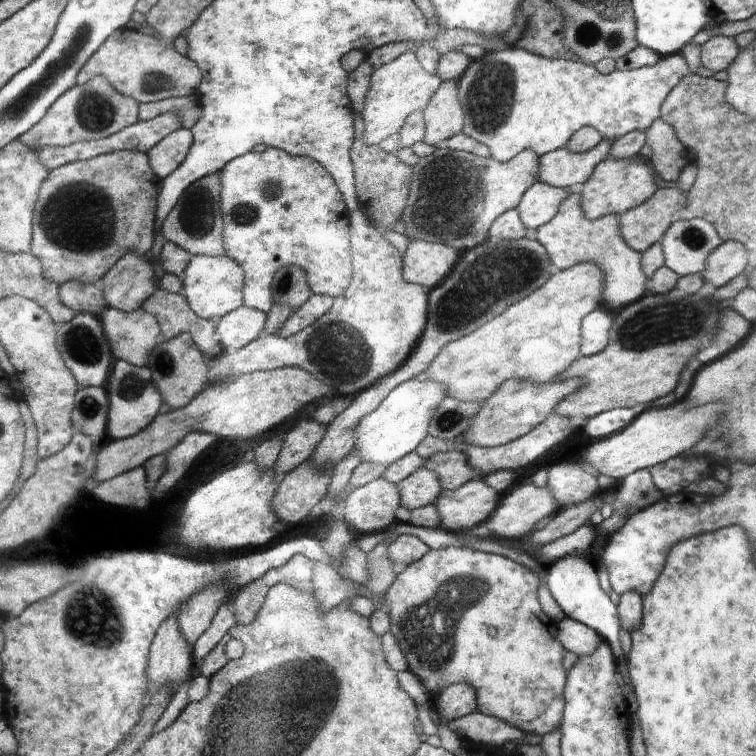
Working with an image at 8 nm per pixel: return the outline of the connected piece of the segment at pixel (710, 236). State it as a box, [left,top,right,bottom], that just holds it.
[661,218,723,277]

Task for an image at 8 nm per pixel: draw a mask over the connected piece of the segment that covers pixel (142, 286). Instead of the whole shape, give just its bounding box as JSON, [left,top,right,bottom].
[100,252,156,312]

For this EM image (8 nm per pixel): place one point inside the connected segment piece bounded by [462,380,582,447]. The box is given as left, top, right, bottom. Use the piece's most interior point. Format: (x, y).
(521, 405)

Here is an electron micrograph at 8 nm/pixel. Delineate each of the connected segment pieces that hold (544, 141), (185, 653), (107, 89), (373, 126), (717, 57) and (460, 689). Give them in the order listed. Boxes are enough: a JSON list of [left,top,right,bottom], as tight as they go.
[[457,47,689,162],[147,615,193,689],[20,75,140,147],[361,48,442,145],[701,36,739,72],[434,684,477,721]]

